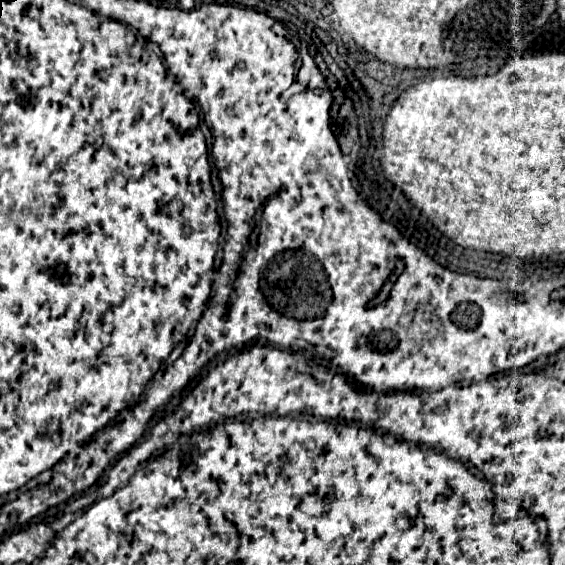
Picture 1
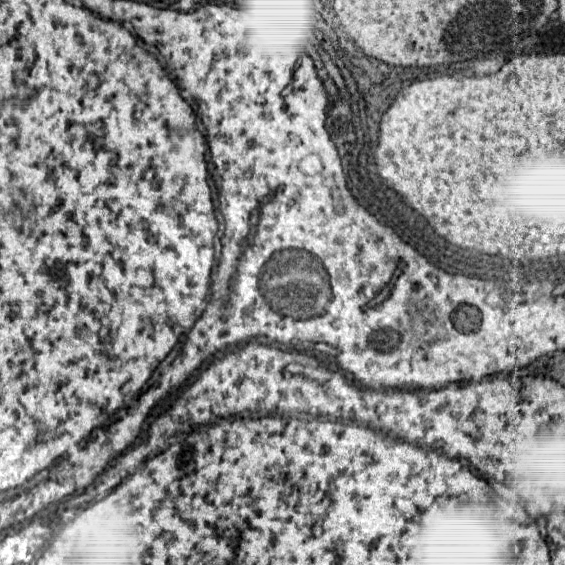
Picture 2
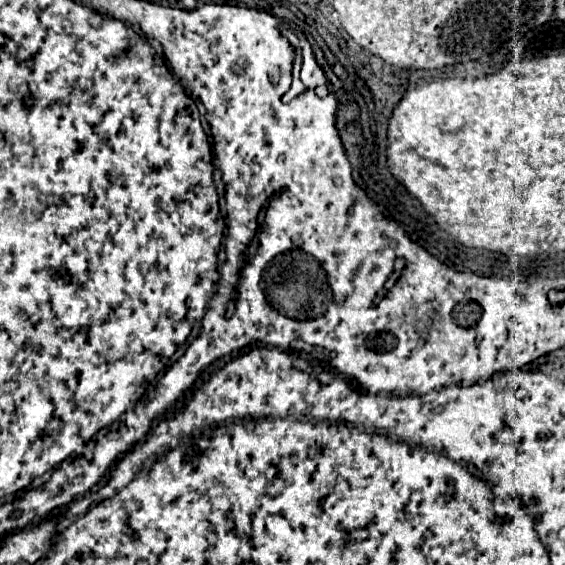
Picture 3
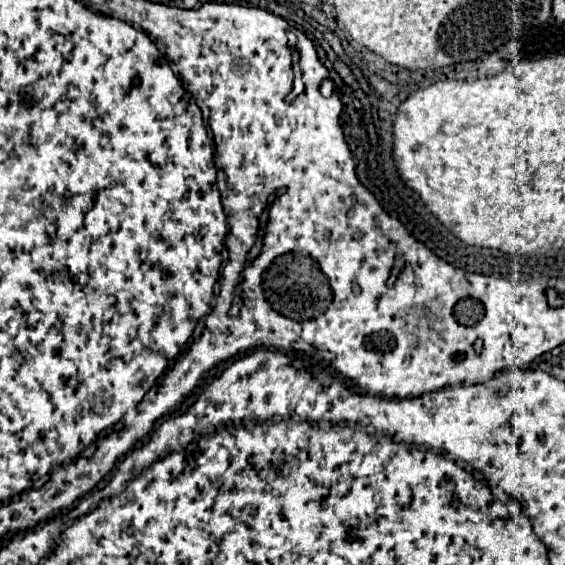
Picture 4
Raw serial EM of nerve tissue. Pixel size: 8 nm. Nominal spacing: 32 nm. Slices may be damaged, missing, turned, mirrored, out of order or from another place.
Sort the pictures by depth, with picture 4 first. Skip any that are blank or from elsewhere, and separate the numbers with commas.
4, 3, 1, 2

